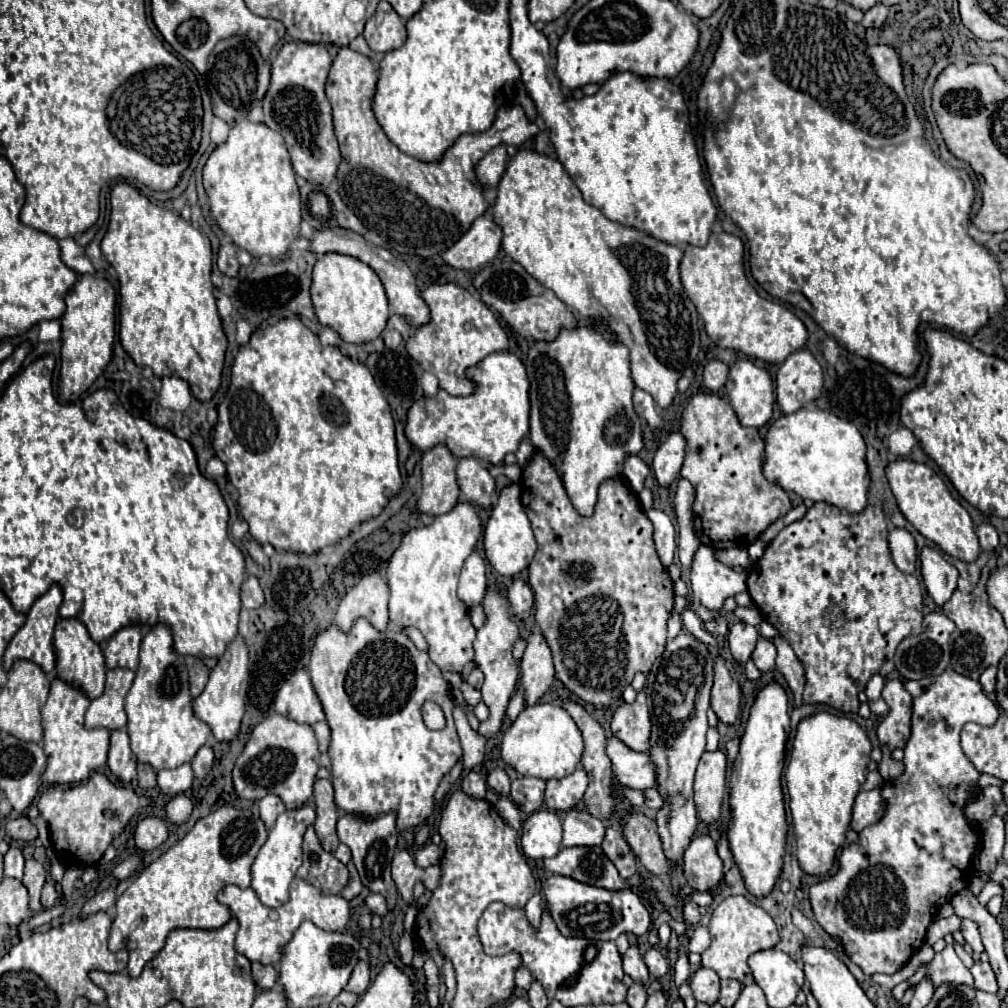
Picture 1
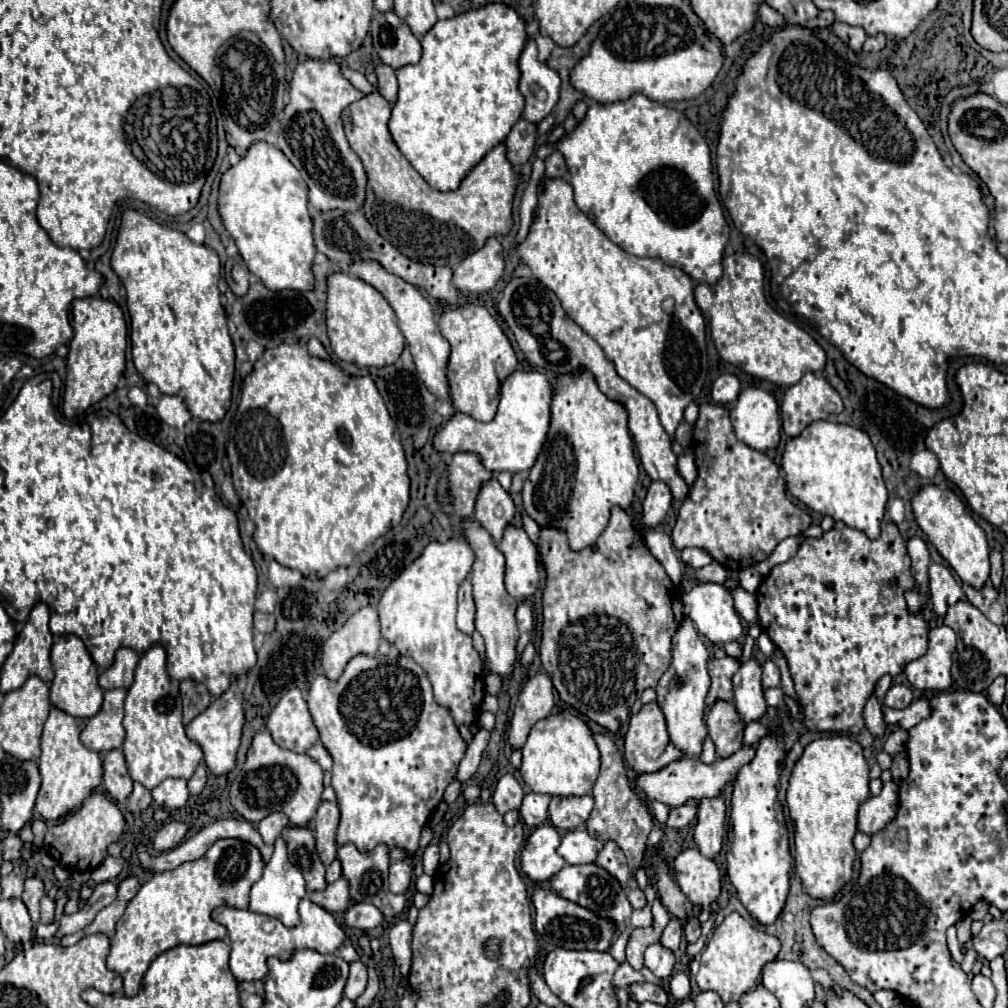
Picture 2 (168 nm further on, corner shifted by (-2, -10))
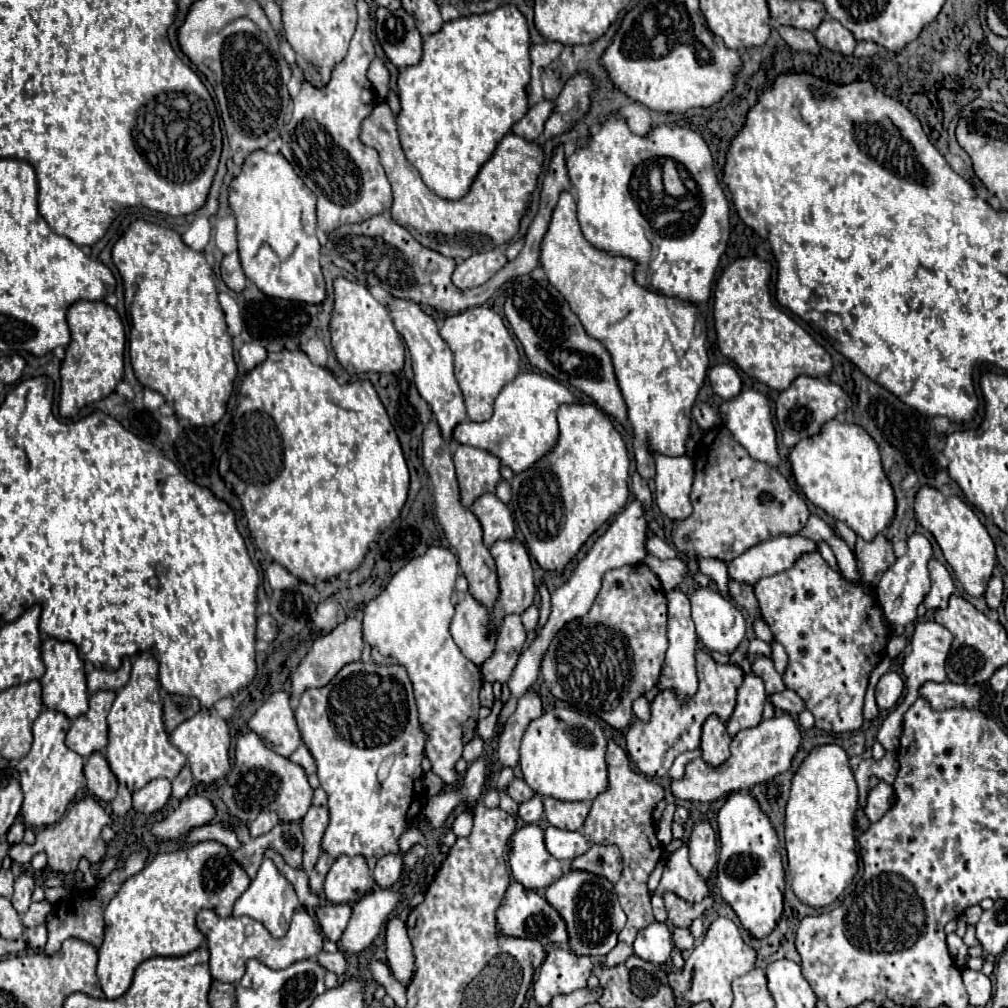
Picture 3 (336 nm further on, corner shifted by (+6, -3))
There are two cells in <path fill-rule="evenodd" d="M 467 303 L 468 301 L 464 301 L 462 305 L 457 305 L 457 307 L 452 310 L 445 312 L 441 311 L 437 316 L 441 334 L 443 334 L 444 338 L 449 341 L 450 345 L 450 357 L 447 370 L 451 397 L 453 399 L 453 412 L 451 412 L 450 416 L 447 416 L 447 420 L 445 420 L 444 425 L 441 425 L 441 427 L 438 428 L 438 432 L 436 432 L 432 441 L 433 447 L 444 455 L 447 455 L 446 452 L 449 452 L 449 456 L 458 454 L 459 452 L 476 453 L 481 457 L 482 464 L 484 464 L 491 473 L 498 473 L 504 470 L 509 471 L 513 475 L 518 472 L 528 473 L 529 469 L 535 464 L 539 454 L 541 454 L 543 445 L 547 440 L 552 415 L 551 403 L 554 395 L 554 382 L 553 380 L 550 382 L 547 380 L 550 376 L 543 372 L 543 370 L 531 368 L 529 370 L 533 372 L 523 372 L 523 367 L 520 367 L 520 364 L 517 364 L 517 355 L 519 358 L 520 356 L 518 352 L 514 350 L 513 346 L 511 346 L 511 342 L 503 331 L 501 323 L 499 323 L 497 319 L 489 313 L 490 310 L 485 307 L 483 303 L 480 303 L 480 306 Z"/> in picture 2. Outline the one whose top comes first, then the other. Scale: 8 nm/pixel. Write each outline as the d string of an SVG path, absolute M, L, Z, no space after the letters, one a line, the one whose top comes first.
M464 301L462 305L457 305L452 310L439 312L437 321L441 334L449 341L450 345L447 370L453 399L453 410L463 412L463 414L467 414L467 416L471 416L477 421L486 423L496 416L501 384L506 377L511 376L520 367L520 364L517 364L517 355L519 358L520 356L511 346L511 342L503 331L501 323L489 313L490 310L483 303L480 303L480 306L467 303L468 301Z
M522 368L516 369L501 384L498 410L493 420L484 423L453 410L444 425L438 428L432 441L433 447L444 455L449 452L449 456L459 452L476 453L491 473L504 470L513 475L518 472L528 473L547 440L554 382L547 380L550 376L543 370L531 368L529 370L533 372L523 372Z

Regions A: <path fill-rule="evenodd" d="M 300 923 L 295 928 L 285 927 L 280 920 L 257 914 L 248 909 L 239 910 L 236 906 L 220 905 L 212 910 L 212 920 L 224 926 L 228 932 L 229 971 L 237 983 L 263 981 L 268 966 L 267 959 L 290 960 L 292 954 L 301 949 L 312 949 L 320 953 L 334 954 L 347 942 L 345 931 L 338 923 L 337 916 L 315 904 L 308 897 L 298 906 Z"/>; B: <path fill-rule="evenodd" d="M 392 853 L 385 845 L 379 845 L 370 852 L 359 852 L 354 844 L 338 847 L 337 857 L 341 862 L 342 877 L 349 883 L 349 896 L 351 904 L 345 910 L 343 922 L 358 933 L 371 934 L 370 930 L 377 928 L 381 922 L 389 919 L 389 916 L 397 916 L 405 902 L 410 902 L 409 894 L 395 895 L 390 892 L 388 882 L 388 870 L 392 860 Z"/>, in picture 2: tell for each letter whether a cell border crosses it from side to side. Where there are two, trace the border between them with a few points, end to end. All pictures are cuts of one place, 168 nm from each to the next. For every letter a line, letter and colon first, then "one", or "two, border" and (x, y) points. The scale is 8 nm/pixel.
A: one
B: two, border (351, 903), (372, 903), (385, 919)

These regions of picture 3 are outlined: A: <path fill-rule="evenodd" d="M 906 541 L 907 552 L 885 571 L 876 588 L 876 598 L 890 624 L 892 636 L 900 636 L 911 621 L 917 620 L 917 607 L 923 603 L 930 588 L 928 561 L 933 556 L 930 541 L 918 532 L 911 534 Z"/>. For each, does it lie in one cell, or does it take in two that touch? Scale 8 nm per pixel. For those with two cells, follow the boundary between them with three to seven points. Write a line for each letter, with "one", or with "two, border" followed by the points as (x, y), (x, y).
A: one

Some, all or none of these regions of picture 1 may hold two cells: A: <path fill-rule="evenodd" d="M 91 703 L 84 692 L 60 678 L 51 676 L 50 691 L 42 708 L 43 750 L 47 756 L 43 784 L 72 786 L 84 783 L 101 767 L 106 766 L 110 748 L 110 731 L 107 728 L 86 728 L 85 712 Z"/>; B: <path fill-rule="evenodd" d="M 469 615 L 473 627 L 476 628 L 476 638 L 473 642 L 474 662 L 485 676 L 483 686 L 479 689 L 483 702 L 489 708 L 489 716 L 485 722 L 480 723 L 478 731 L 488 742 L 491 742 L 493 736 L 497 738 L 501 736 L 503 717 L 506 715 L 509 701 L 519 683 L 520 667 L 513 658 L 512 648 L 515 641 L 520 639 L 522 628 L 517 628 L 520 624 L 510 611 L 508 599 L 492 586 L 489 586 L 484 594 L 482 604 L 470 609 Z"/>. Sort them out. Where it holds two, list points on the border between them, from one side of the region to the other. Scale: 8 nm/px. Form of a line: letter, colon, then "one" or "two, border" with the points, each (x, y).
A: one
B: two, border (482, 604), (486, 620), (476, 630)

